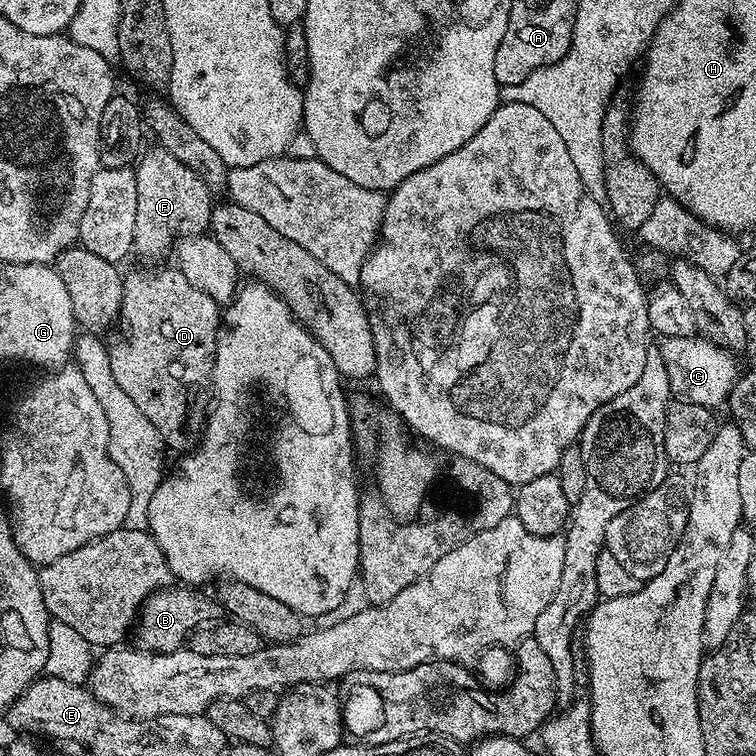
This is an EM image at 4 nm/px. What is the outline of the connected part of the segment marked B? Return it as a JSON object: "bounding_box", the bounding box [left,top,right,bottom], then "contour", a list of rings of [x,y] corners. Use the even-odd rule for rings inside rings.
{"bounding_box":[134,586,222,652],"contour":[[[169,586],[155,592],[140,607],[140,615],[134,625],[135,647],[146,652],[177,652],[185,647],[189,636],[198,628],[219,621],[222,609],[215,599],[203,596],[192,586]]]}

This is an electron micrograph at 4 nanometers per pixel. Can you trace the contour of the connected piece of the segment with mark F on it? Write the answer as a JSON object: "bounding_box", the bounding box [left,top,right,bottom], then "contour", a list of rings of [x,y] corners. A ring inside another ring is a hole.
{"bounding_box":[132,146,214,260],"contour":[[[152,146],[135,165],[138,178],[138,219],[134,221],[132,252],[144,260],[160,260],[171,253],[174,242],[185,236],[202,236],[209,231],[214,207],[213,191],[190,170],[182,166],[165,148]]]}

